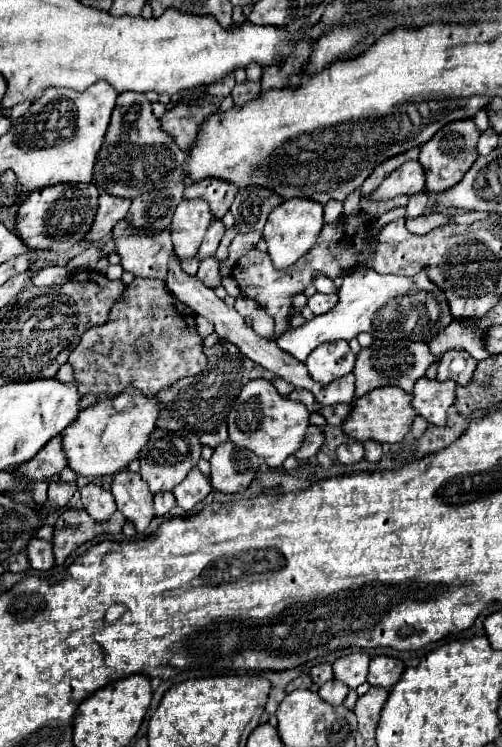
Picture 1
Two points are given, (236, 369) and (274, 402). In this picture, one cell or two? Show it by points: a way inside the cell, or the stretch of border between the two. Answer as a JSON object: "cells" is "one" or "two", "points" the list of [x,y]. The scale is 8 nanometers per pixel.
{"cells":"two","points":[[228,439],[228,413],[231,406],[233,406],[233,402],[238,398],[242,387],[248,381],[259,378],[268,379],[284,397],[288,397]]}

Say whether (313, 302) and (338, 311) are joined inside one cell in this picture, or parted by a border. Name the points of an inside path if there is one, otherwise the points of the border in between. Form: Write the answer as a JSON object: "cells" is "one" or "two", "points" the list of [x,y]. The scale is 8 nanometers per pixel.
{"cells":"two","points":[[314,316],[323,315],[324,313],[328,313],[328,311],[334,309],[334,307],[337,305],[337,302],[339,301],[338,294]]}

